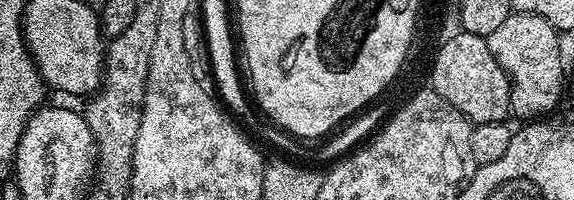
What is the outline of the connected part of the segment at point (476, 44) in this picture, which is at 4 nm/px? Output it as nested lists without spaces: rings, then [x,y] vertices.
[[[463,31],[450,42],[438,61],[435,72],[437,95],[444,97],[471,124],[501,123],[510,115],[510,78],[504,69],[492,57],[485,38]]]

